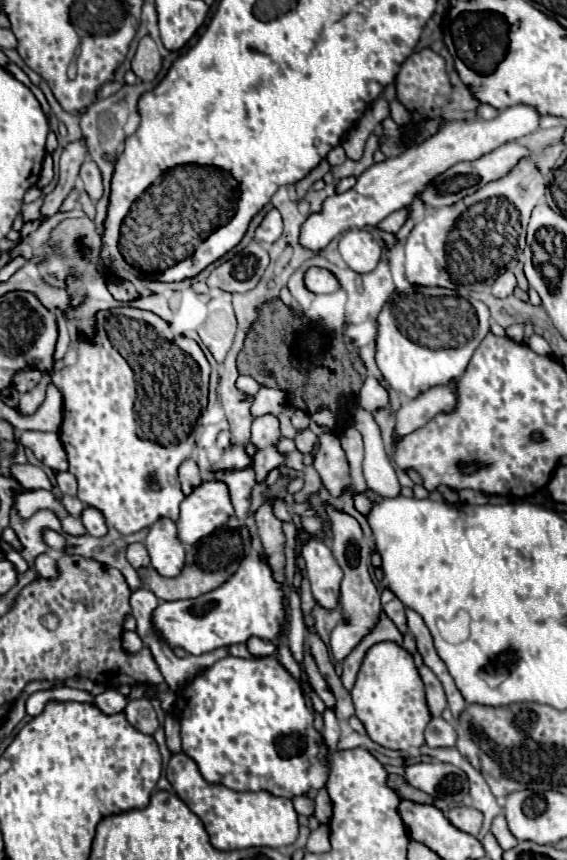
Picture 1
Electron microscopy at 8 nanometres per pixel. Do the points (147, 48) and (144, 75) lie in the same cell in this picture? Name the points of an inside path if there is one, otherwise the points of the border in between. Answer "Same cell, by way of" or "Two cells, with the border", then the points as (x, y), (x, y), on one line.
Same cell, by way of (142, 62)

